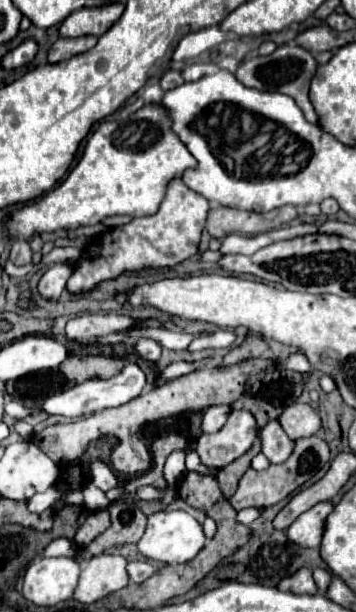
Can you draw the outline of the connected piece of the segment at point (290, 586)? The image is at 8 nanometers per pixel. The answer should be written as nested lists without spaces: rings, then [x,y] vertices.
[[[301,568],[297,574],[283,578],[277,588],[293,592],[293,594],[317,594],[317,586],[309,568]]]

